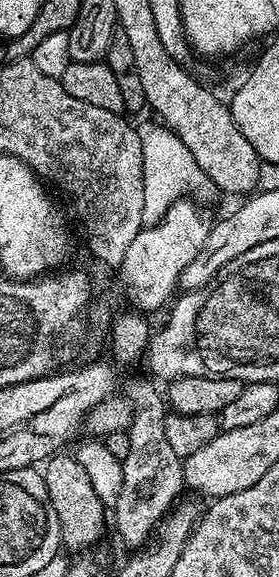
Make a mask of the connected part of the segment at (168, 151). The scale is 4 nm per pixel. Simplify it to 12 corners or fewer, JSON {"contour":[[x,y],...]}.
{"contour":[[160,121],[139,124],[144,222],[205,185],[190,150]]}

